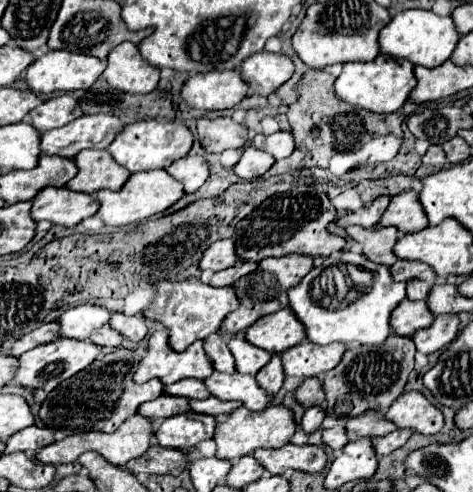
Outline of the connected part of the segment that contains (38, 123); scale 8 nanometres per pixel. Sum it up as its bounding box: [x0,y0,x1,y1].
[28,94,82,132]

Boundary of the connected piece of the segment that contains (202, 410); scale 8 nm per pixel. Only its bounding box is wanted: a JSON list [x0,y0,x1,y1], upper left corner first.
[190,396,242,416]

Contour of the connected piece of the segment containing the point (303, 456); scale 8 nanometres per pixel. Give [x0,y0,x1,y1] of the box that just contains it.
[252,444,326,476]

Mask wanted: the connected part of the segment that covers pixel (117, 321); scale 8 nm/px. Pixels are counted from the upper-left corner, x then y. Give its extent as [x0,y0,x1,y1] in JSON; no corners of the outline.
[110,314,148,342]

